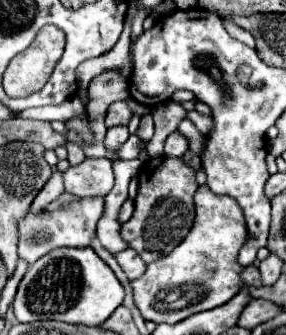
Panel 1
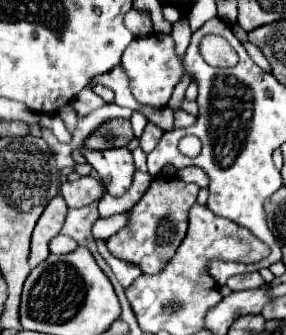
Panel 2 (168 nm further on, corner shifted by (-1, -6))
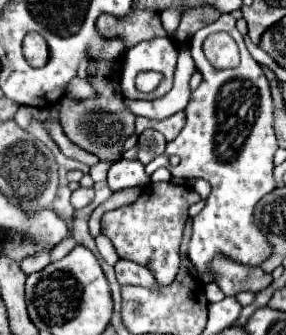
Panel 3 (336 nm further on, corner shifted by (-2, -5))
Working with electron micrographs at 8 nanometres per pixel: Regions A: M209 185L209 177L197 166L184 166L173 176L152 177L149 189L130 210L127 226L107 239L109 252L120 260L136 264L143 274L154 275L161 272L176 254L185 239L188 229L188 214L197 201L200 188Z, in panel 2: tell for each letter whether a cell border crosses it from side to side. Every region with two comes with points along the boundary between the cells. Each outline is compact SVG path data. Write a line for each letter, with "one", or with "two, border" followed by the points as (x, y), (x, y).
A: two, border (175, 175), (185, 181), (194, 182), (200, 187)

